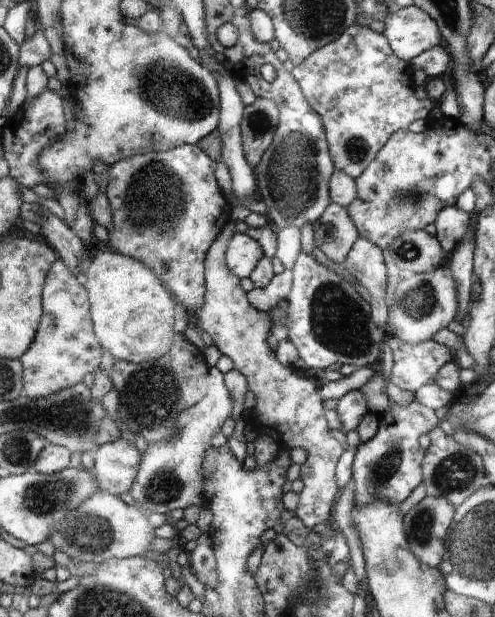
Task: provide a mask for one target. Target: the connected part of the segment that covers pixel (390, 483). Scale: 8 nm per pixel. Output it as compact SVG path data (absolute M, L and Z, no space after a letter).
M414 398L406 403L391 402L391 409L379 420L377 433L367 443L359 444L352 463L355 480L354 505L359 507L371 499L383 499L400 505L413 489L423 481L423 462L426 451L419 446L421 433L428 433L439 423L433 409L417 403Z

